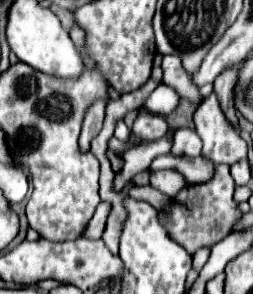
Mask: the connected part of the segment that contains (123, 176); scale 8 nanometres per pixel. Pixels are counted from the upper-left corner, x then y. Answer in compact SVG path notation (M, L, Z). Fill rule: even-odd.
M168 133L156 141L150 141L150 143L144 143L142 147L136 147L136 149L130 149L126 155L124 155L124 169L120 175L116 175L114 179L114 189L124 189L126 181L132 179L136 173L144 171L150 167L150 163L158 157L158 155L166 155L170 153L170 147L172 147L172 141L168 137Z

